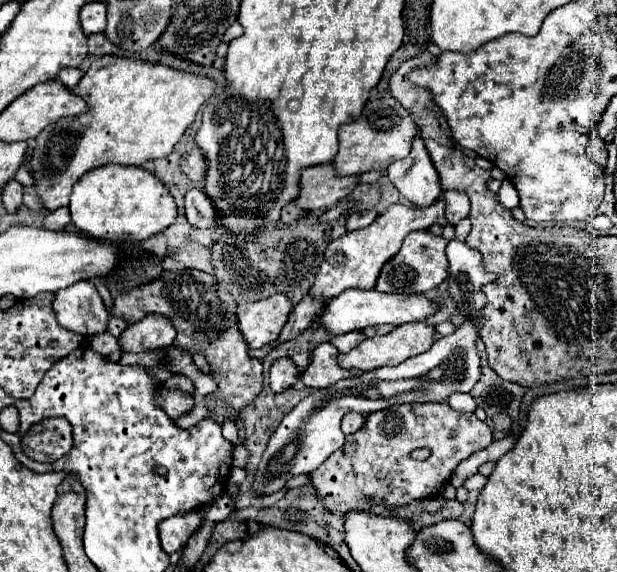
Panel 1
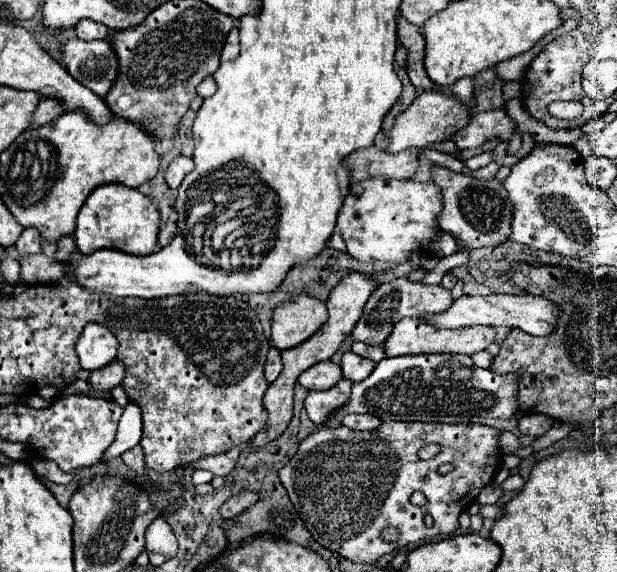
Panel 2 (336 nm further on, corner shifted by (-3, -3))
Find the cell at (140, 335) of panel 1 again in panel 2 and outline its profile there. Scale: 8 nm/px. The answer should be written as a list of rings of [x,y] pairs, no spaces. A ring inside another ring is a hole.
[[[115,359],[109,365],[105,365],[103,369],[91,371],[89,383],[93,385],[95,391],[111,391],[115,385],[119,385],[123,381],[123,375],[125,375],[123,363]]]

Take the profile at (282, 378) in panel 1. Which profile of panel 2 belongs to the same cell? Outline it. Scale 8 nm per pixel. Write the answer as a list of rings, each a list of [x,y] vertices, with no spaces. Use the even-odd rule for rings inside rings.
[[[321,361],[319,365],[313,365],[307,369],[307,373],[299,375],[299,385],[305,389],[317,389],[325,391],[331,389],[341,379],[341,367],[333,361]]]

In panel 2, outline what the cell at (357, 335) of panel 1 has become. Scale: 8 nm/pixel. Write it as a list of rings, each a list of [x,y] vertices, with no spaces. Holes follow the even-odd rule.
[[[347,351],[343,353],[343,359],[341,359],[341,369],[343,369],[343,377],[347,377],[349,381],[363,381],[371,375],[375,363],[373,361],[367,361],[367,357],[359,357],[357,353],[353,351]]]

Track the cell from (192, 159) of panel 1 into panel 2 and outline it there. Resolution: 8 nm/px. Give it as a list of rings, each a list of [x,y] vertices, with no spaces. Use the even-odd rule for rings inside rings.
[[[179,155],[169,163],[169,167],[165,171],[165,181],[171,189],[177,189],[181,185],[181,181],[185,179],[185,175],[191,171],[193,171],[193,159]]]

